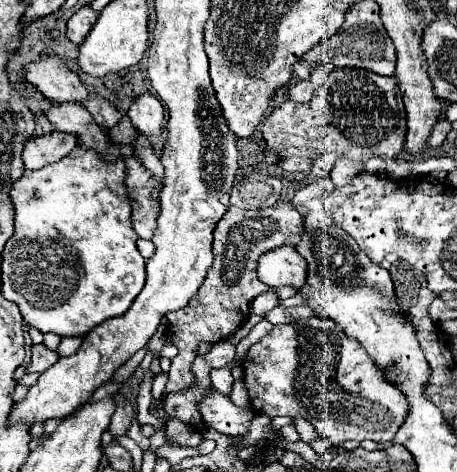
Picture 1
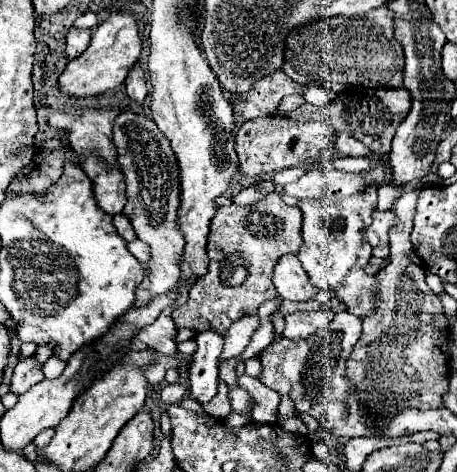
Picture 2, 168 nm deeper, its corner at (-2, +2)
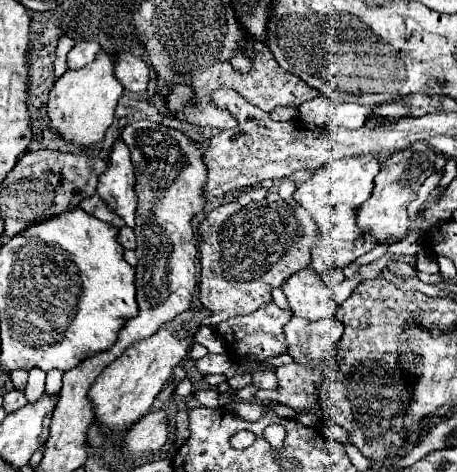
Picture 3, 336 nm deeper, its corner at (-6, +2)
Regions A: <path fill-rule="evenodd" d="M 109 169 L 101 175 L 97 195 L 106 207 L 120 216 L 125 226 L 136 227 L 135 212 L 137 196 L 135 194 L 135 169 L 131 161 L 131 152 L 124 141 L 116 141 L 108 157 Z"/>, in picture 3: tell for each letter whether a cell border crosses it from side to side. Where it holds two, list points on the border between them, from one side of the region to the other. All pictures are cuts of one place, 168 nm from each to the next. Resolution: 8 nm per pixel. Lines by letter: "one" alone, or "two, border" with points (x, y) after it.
A: one

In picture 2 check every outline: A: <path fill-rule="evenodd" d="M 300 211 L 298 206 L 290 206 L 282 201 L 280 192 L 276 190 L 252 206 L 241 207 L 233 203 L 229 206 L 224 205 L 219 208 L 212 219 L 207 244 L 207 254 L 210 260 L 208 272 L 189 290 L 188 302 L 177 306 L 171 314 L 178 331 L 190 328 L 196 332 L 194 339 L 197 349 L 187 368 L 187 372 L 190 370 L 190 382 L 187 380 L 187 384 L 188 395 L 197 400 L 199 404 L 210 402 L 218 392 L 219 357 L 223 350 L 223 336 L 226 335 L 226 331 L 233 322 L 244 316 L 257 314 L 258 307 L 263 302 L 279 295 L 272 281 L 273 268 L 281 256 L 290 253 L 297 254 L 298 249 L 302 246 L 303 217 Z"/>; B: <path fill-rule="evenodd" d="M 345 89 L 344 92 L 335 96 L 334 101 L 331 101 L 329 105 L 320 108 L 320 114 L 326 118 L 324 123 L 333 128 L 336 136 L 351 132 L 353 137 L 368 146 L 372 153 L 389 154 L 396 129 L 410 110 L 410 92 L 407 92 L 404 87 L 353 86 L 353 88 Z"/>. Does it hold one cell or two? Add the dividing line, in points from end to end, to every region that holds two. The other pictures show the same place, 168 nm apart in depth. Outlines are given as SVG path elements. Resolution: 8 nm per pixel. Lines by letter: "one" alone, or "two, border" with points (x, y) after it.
A: two, border (196, 336), (202, 331), (213, 330), (222, 337)
B: one

